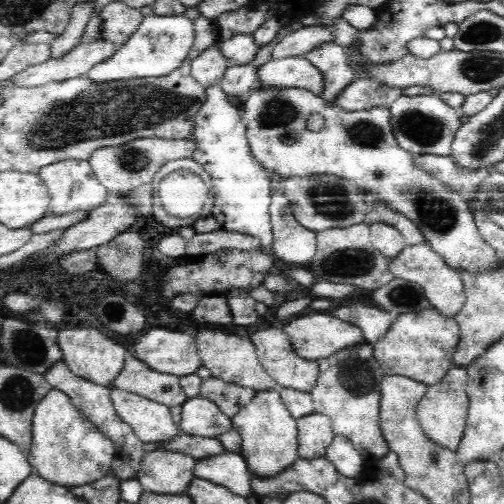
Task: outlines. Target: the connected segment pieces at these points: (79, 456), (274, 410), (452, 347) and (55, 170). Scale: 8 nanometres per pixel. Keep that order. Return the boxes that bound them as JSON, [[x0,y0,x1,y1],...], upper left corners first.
[[26,390,116,488],[232,389,299,479],[373,309,460,385],[37,160,109,215]]

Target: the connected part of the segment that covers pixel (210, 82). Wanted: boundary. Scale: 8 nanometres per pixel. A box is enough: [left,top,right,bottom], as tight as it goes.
[191,44,230,89]

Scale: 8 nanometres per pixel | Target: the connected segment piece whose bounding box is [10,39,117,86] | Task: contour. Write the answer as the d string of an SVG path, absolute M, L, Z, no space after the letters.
M98 39L94 42L80 43L60 58L28 66L10 79L17 86L42 86L49 82L78 78L85 76L98 62L110 58L116 49L111 40Z

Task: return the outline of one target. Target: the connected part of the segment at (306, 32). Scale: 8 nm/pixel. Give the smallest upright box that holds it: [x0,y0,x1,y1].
[271,26,334,60]

